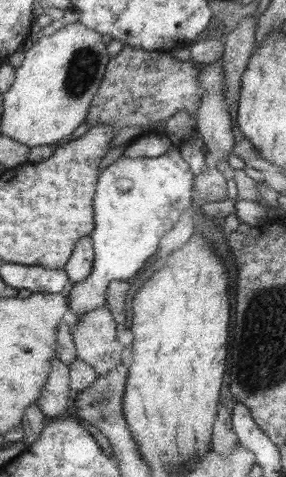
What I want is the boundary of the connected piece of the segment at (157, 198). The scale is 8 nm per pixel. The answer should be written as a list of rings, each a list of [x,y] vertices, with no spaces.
[[[177,149],[168,150],[160,158],[155,157],[119,157],[115,163],[107,166],[99,175],[93,200],[95,227],[90,234],[95,257],[91,273],[79,281],[70,284],[69,308],[77,318],[79,316],[105,305],[105,295],[109,282],[113,280],[132,281],[135,273],[139,272],[147,258],[155,255],[159,249],[161,237],[173,229],[183,212],[192,204],[195,175],[191,172],[185,159]]]

